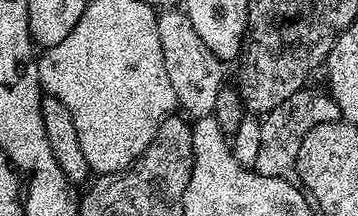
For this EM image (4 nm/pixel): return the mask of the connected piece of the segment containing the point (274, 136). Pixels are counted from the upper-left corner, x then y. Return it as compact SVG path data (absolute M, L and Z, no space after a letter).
M308 87L300 89L273 111L263 116L262 141L254 168L260 175L279 179L291 176L296 169L296 158L298 149L302 145L302 137L306 137L306 133L310 133L310 129L314 129L318 125L335 123L340 119L340 110L332 97L327 92L320 93L310 91L310 89Z

